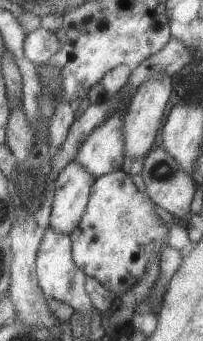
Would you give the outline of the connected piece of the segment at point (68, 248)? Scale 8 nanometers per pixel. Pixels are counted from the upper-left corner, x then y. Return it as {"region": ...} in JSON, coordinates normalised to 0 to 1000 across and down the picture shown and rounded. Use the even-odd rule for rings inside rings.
{"region":[[[241,666],[241,677],[222,683],[222,701],[202,713],[202,730],[187,748],[187,812],[197,821],[202,848],[222,868],[241,877],[281,877],[310,883],[330,894],[350,894],[360,906],[404,918],[458,918],[478,912],[448,889],[448,871],[419,848],[419,818],[429,806],[379,780],[360,762],[355,704],[345,689],[310,683],[271,683],[271,672]]]}

